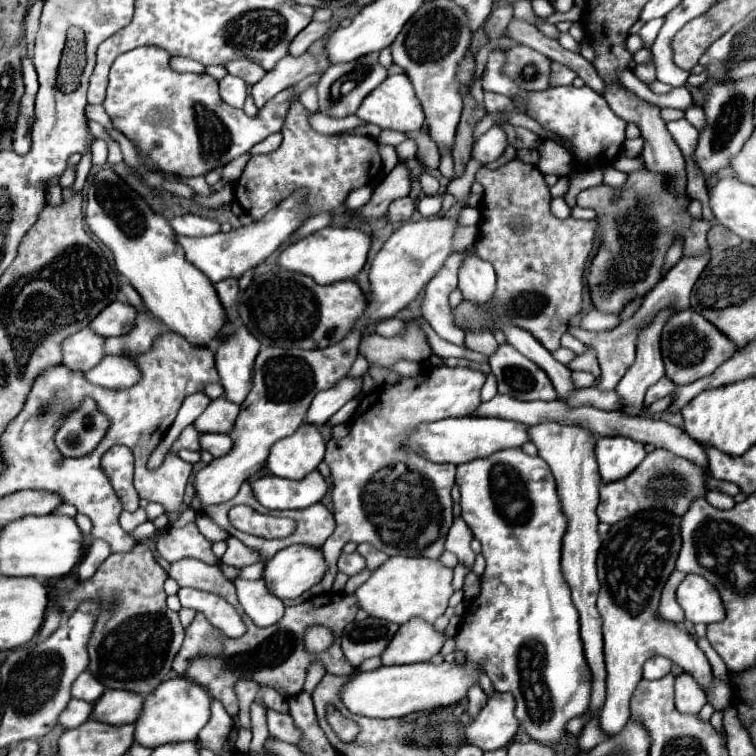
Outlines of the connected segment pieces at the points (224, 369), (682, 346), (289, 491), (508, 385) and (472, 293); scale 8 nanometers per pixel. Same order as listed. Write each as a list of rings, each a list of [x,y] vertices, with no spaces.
[[[238,325],[226,339],[220,341],[216,349],[216,369],[228,401],[240,405],[252,389],[252,371],[258,349],[260,343],[246,325]]]
[[[694,309],[678,311],[666,321],[662,329],[660,349],[662,349],[662,359],[666,365],[666,377],[670,377],[670,381],[674,381],[678,387],[694,383],[714,373],[714,369],[718,369],[722,361],[728,361],[738,351],[738,347],[716,329],[716,325],[706,321]]]
[[[312,471],[302,481],[264,475],[250,481],[250,487],[258,503],[266,509],[306,509],[318,503],[328,491],[318,471]]]
[[[510,343],[498,345],[494,357],[490,357],[490,367],[498,379],[500,393],[520,401],[554,401],[558,397],[548,375]]]
[[[468,257],[460,269],[460,283],[458,289],[462,291],[464,301],[472,305],[490,305],[496,289],[496,273],[494,267],[480,257]]]

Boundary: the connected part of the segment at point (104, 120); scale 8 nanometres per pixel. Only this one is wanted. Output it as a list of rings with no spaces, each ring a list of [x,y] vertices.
[[[88,105],[86,111],[88,111],[88,117],[90,119],[94,119],[94,121],[98,121],[102,125],[108,125],[108,129],[114,129],[114,125],[112,125],[110,117],[104,113],[104,107],[102,105]]]

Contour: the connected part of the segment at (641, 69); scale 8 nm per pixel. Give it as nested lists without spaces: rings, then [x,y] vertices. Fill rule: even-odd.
[[[650,63],[650,65],[636,65],[634,73],[636,73],[636,77],[638,77],[640,81],[644,81],[644,83],[652,83],[652,81],[656,79],[654,63]]]

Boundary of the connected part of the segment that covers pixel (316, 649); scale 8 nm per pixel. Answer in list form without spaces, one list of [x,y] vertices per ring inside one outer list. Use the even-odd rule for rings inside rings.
[[[312,626],[306,630],[306,649],[312,653],[320,653],[332,645],[334,636],[323,626]]]

